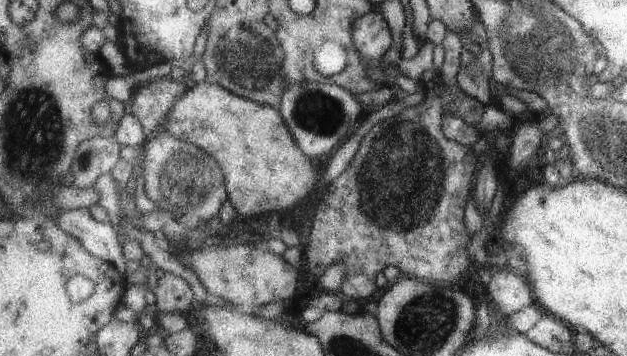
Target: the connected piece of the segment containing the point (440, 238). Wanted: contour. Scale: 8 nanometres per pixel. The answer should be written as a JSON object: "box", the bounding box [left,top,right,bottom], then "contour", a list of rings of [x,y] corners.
{"box":[307,31,486,304],"contour":[[[451,31],[444,45],[446,61],[441,74],[448,87],[442,91],[438,88],[431,90],[425,102],[409,107],[400,115],[377,124],[377,128],[373,128],[365,137],[361,150],[351,166],[327,188],[313,218],[307,252],[310,272],[320,280],[333,264],[344,262],[348,277],[341,288],[341,294],[361,304],[373,300],[374,294],[378,291],[377,274],[383,272],[387,266],[398,267],[404,276],[446,285],[453,285],[457,276],[467,272],[469,254],[465,210],[471,178],[477,166],[477,156],[473,154],[469,145],[451,140],[444,133],[444,116],[449,113],[464,117],[467,113],[467,124],[473,126],[479,124],[486,105],[468,95],[458,83],[463,66],[462,35]]]}

